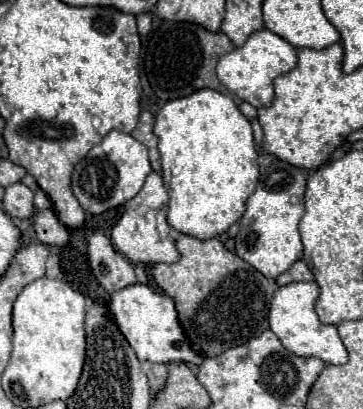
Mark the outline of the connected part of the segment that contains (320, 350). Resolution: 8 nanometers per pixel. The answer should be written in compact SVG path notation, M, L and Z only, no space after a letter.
M301 281L301 283L289 283L285 287L279 287L269 307L269 327L281 339L285 349L289 349L289 353L299 357L317 357L325 363L341 365L347 361L347 349L337 335L337 327L319 321L313 309L317 297L319 297L319 285L315 281L311 283Z

